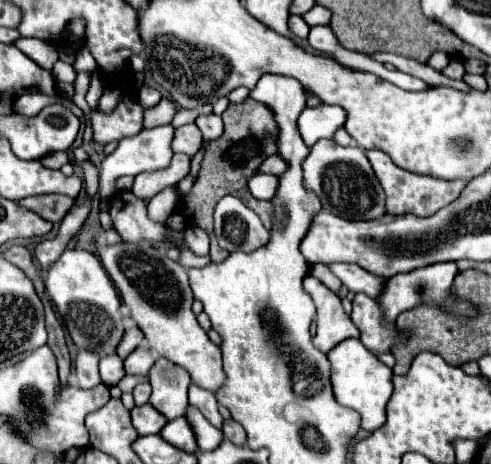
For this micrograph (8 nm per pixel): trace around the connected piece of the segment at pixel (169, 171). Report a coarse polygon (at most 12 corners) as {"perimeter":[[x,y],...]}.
{"perimeter":[[175,154],[171,164],[135,176],[133,194],[151,200],[189,172],[189,156]]}

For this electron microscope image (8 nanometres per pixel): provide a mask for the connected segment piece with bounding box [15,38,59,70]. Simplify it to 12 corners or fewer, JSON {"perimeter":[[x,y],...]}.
{"perimeter":[[19,38],[15,46],[51,70],[57,62],[57,48],[35,38]]}

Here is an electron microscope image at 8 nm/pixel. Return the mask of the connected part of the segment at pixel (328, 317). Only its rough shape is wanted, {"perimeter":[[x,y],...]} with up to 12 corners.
{"perimeter":[[311,274],[303,286],[317,306],[315,348],[327,354],[359,330],[339,296]]}

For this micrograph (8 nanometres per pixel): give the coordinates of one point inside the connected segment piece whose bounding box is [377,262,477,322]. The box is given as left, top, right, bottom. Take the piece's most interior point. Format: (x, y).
(433, 284)

